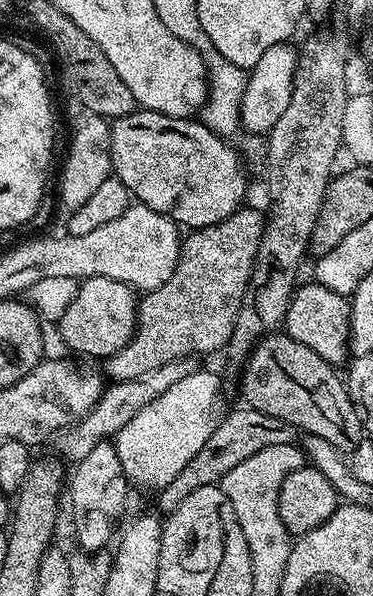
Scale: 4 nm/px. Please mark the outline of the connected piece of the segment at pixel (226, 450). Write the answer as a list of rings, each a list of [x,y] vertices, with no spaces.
[[[240,406],[231,412],[226,412],[220,418],[219,425],[214,429],[208,442],[193,455],[193,459],[185,465],[180,472],[165,487],[158,490],[156,510],[163,515],[171,513],[181,505],[186,496],[201,487],[220,484],[225,474],[228,474],[233,467],[237,467],[244,459],[249,459],[250,455],[255,455],[264,447],[275,447],[289,445],[294,442],[294,426],[285,423],[281,419],[276,419],[273,415],[247,406]]]

